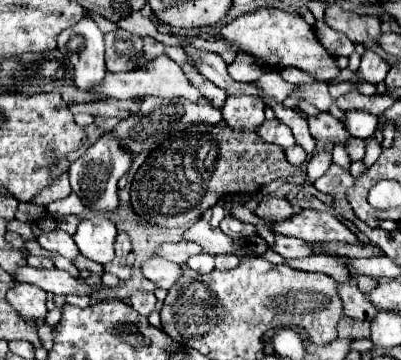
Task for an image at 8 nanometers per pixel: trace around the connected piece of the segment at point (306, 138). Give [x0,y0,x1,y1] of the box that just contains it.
[267,101,315,155]

